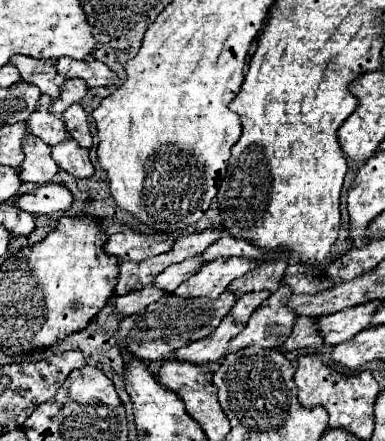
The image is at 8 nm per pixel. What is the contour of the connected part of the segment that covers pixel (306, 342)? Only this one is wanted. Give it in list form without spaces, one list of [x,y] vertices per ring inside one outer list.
[[[299,317],[293,325],[293,333],[279,347],[279,351],[287,353],[287,351],[295,351],[295,349],[319,349],[321,345],[323,345],[321,337],[317,337],[317,333],[313,333],[313,319]]]

